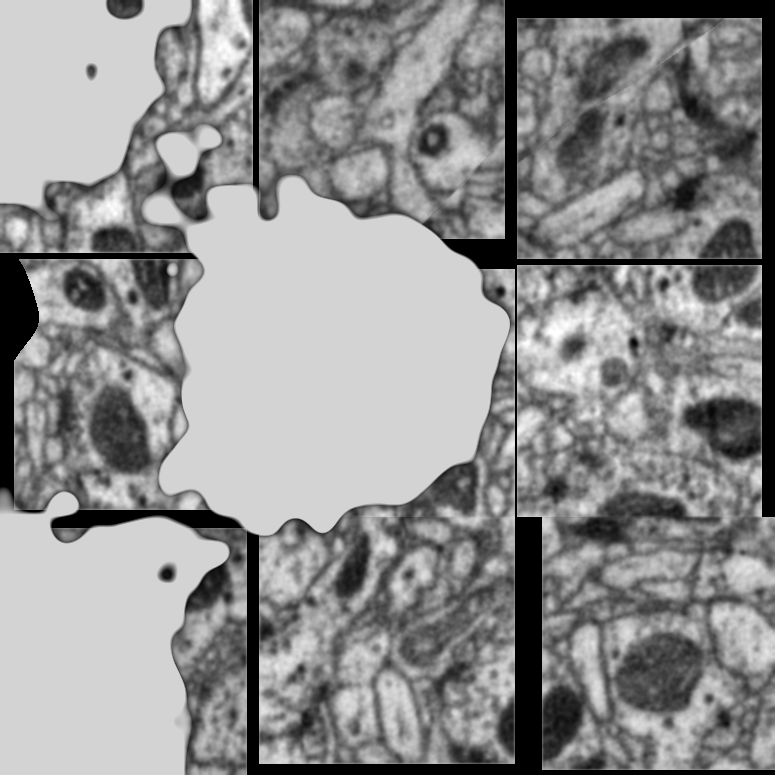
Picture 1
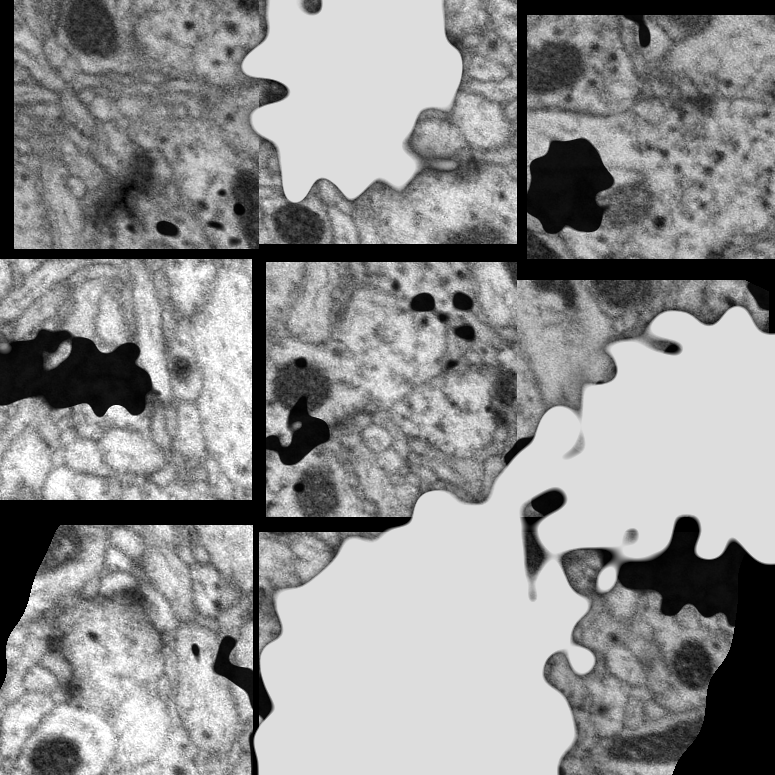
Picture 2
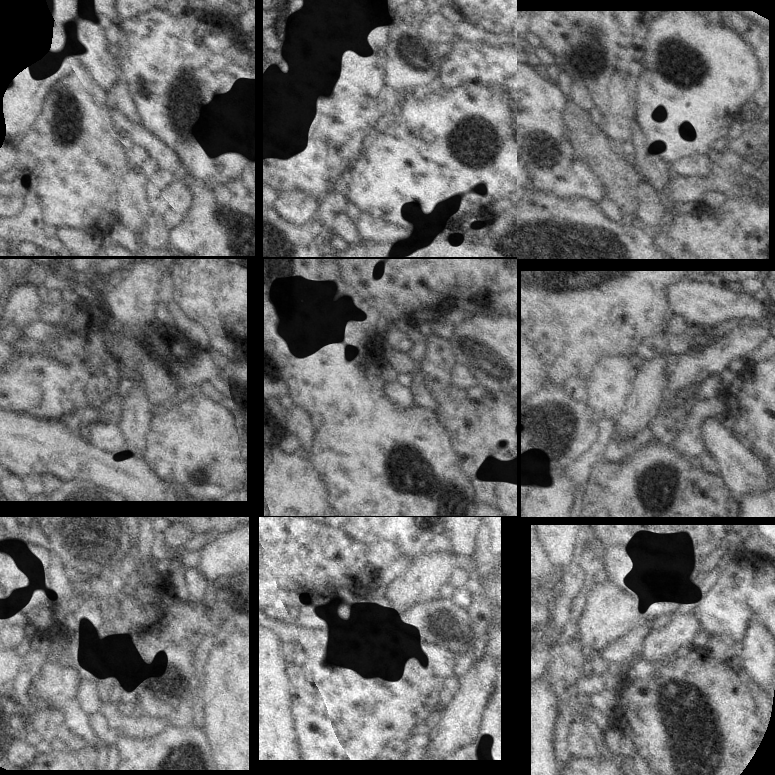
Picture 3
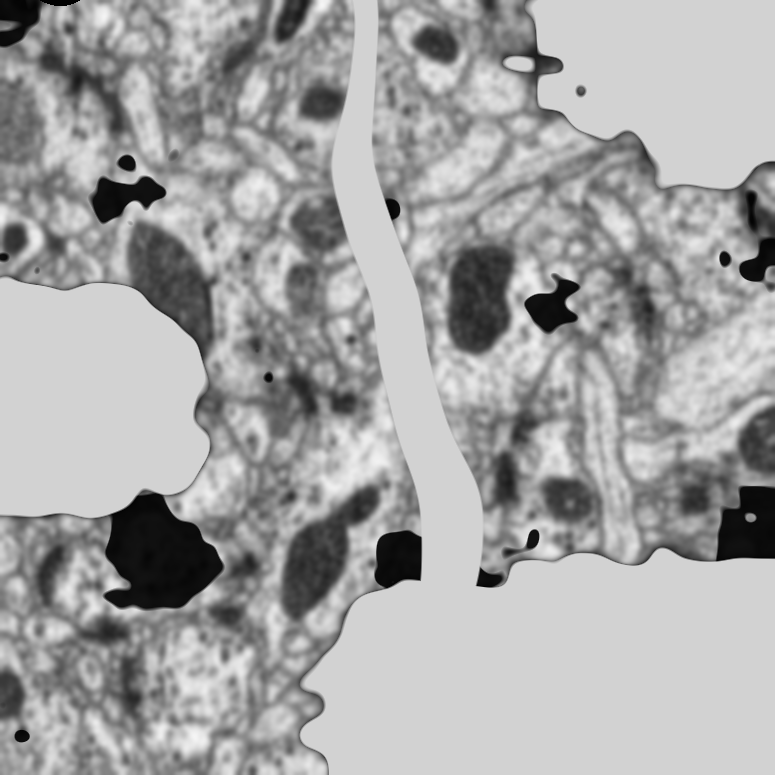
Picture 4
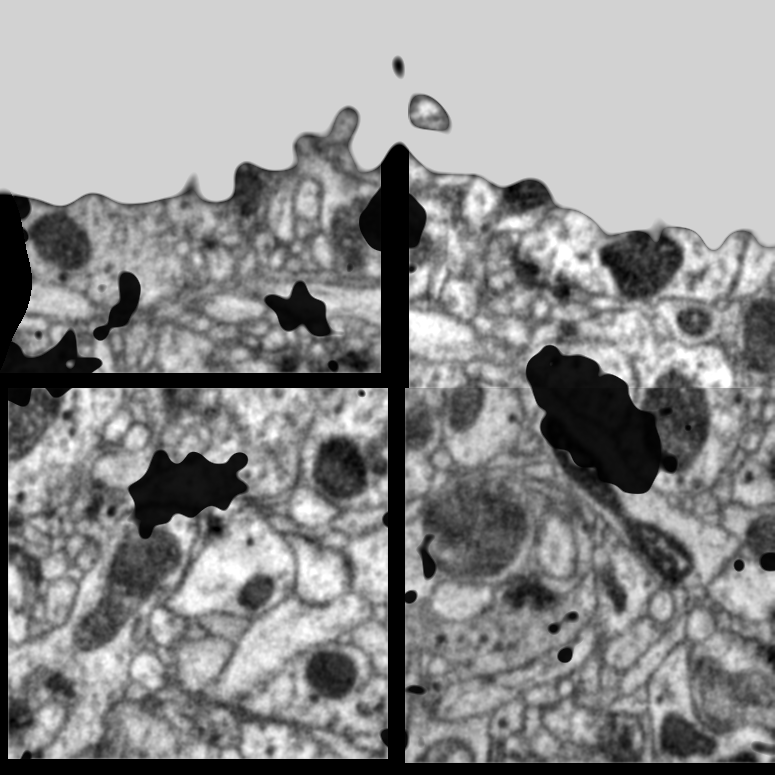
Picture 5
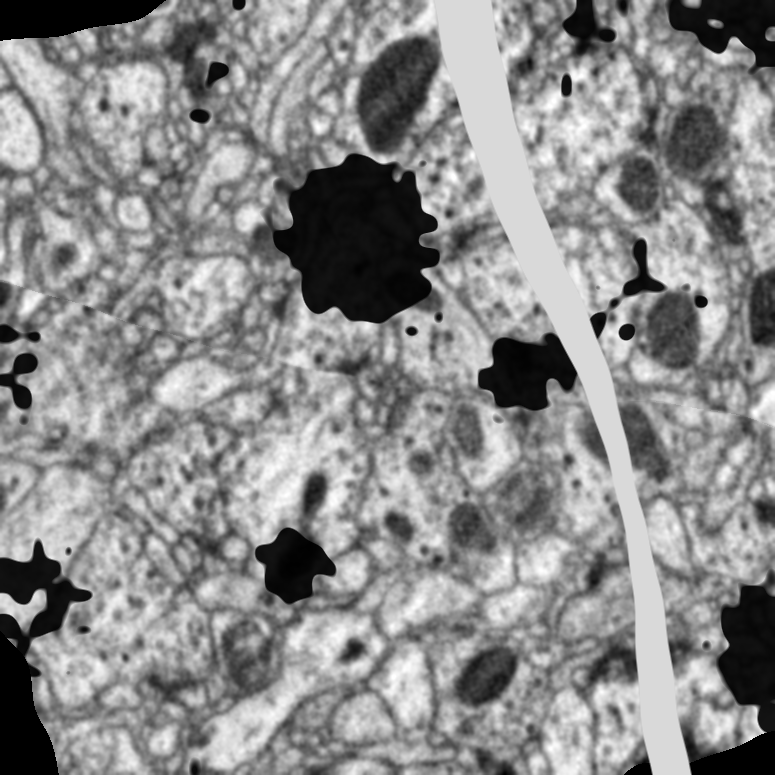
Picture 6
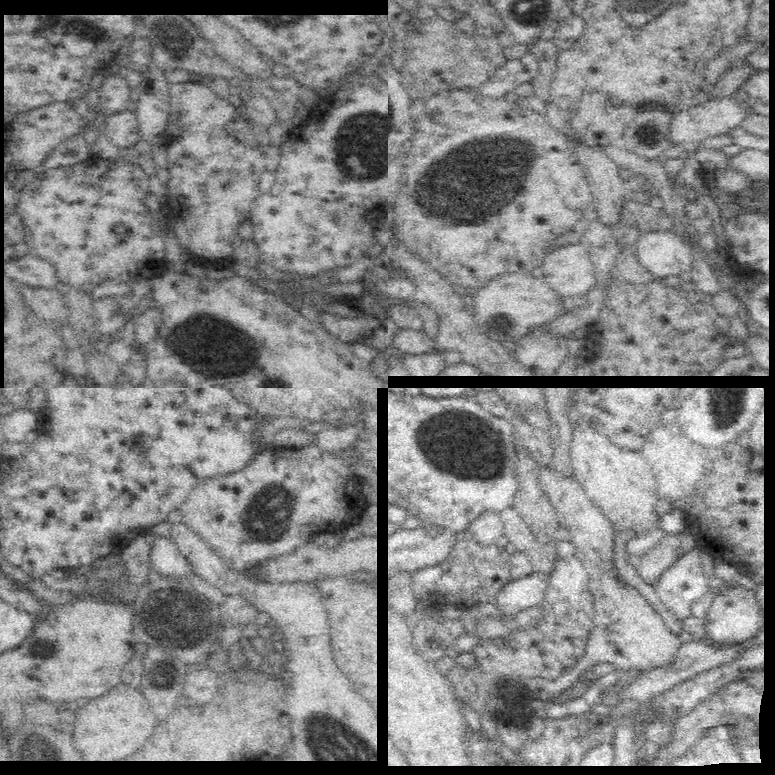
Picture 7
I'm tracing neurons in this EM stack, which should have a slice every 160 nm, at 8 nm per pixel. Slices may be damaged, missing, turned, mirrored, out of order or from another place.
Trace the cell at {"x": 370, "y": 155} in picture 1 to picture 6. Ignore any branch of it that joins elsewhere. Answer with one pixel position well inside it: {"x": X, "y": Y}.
{"x": 404, "y": 681}

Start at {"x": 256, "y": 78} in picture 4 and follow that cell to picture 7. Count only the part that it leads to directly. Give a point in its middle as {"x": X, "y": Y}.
{"x": 663, "y": 253}

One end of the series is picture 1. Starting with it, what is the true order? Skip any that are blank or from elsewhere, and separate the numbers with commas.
1, 5, 6, 3, 4, 7, 2

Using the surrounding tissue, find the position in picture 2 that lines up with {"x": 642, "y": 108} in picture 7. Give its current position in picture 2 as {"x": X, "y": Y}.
{"x": 276, "y": 537}

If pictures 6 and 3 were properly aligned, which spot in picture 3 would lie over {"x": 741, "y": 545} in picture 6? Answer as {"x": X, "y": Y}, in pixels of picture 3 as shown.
{"x": 714, "y": 252}

